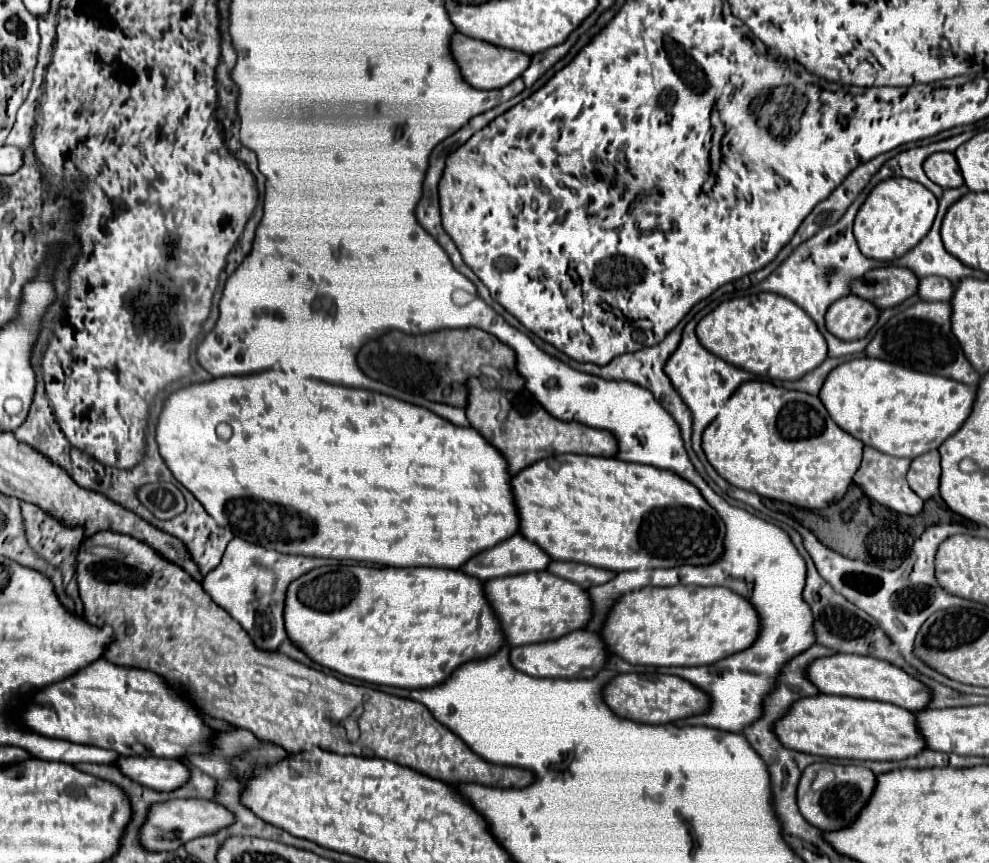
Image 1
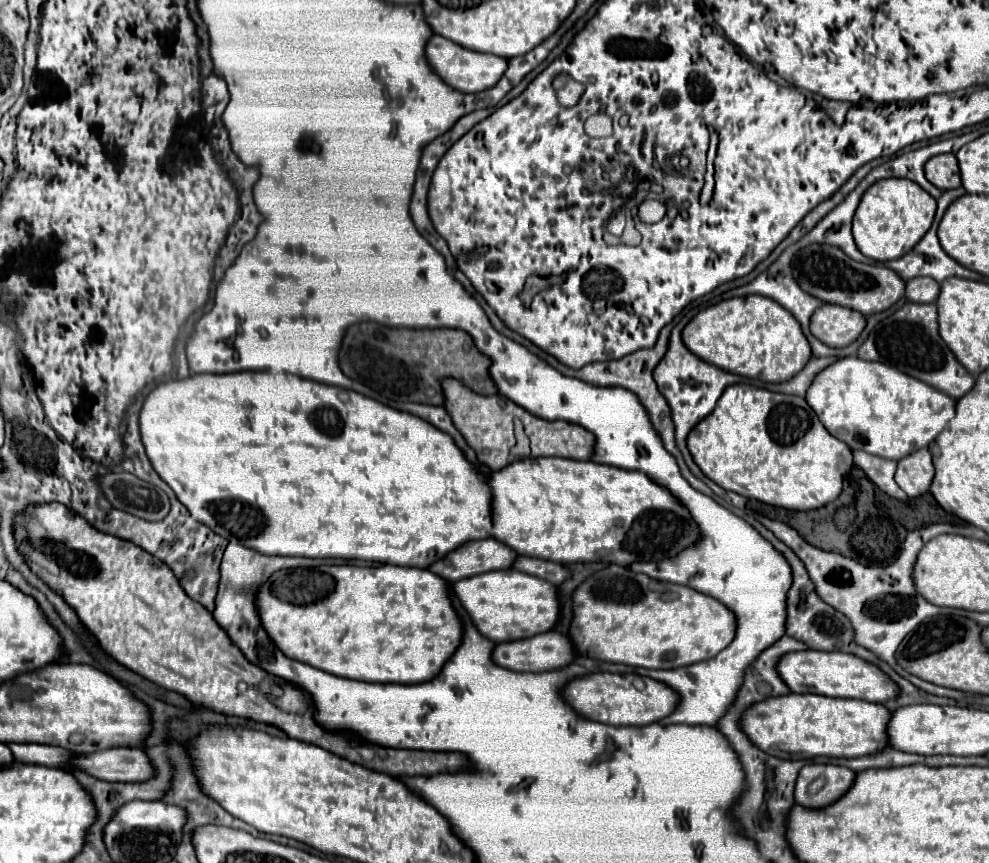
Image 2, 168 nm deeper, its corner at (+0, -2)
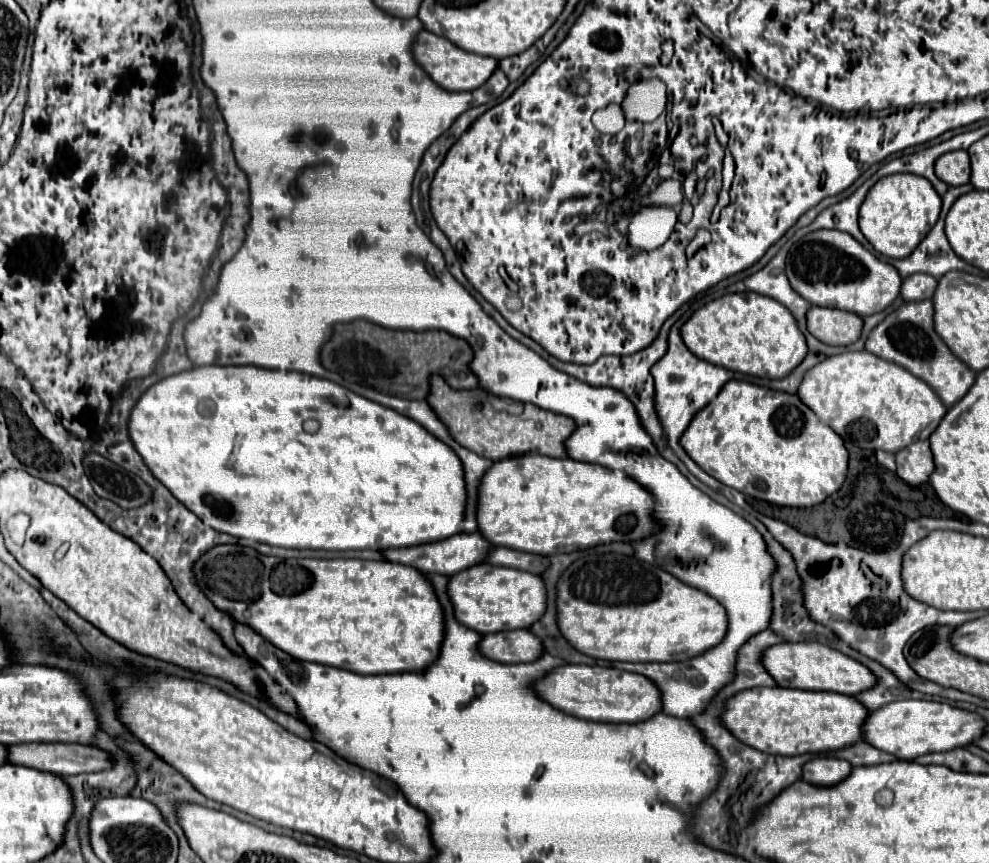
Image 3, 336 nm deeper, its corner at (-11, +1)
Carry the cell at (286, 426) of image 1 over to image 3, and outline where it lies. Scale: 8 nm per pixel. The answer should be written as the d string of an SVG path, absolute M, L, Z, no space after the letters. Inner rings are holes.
M209 365L209 367L195 367L191 371L183 371L177 375L171 375L167 379L157 381L155 385L151 385L143 397L137 401L133 413L131 413L131 421L129 421L129 429L131 429L131 439L135 441L135 447L139 449L139 453L143 453L143 459L147 461L147 467L153 471L153 475L171 489L171 493L183 501L183 505L187 505L187 509L191 509L205 525L211 525L215 531L239 537L239 539L253 539L259 543L267 543L267 545L277 545L277 547L287 547L287 549L327 549L327 551L347 551L347 549L399 549L399 547L417 547L417 545L425 545L425 543L437 543L443 539L449 539L457 533L463 533L463 525L465 525L465 507L467 507L467 487L465 487L465 473L463 473L463 463L459 461L459 457L455 455L455 451L445 445L443 441L439 441L435 435L427 433L427 429L423 429L423 425L419 425L417 421L411 421L409 417L403 417L401 413L383 407L371 399L365 399L353 391L349 391L343 385L337 385L329 379L319 379L319 377L311 377L307 373L299 373L299 371L271 371L271 369L263 369L263 367L219 367L219 365ZM307 419L317 419L319 429L309 433L303 429L303 423Z

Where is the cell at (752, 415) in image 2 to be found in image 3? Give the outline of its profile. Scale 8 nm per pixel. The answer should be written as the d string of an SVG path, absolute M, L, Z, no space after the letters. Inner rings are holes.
M729 381L725 385L725 389L703 409L699 411L699 415L695 415L695 419L691 421L691 425L687 427L687 431L681 437L681 445L685 447L685 451L689 453L689 457L693 457L693 461L711 477L715 477L717 481L721 481L723 485L729 485L745 495L775 503L775 505L785 505L785 507L815 507L819 503L823 503L827 497L831 497L833 493L837 493L841 489L841 485L847 479L847 465L849 465L849 451L845 449L845 441L831 429L827 427L823 421L817 419L817 415L803 405L803 401L799 399L799 395L791 395L791 393L783 393L783 391L773 391L755 383L747 383L747 381Z

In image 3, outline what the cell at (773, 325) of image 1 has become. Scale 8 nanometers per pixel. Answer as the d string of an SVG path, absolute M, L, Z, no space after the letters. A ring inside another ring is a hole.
M731 293L697 309L681 327L687 349L699 359L755 377L783 379L809 353L805 335L791 311L767 295Z

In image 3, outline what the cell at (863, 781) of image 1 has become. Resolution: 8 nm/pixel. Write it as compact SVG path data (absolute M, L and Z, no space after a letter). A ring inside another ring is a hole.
M817 757L803 765L803 781L817 787L833 787L851 775L851 763L835 757Z

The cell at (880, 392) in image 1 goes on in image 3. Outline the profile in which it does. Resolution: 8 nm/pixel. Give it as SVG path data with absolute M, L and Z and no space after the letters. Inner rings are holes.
M866 350L847 351L817 363L805 373L799 397L823 423L839 433L845 443L889 453L897 453L915 441L929 439L947 413L939 395L925 381L905 367L875 357Z

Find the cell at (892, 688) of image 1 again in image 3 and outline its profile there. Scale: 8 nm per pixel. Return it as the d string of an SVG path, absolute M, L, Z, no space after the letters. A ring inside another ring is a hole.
M779 643L763 653L763 665L767 673L773 675L777 685L791 689L807 691L835 691L843 695L859 695L867 689L873 689L877 677L871 671L851 657L839 653L821 643Z

